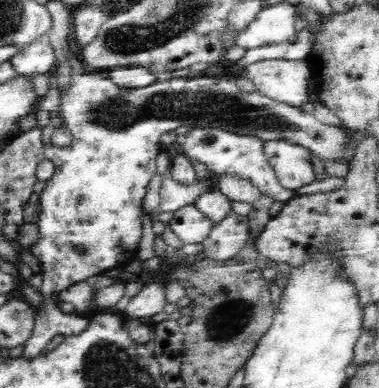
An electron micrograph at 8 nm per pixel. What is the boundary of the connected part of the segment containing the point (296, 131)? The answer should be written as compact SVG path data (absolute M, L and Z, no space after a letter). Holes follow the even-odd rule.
M74 75L66 93L62 93L60 117L52 113L52 123L42 127L44 156L55 165L53 176L46 181L46 186L39 195L40 216L37 222L37 241L30 247L33 255L38 257L42 275L40 291L44 305L35 312L34 329L30 339L26 341L23 355L33 357L42 354L42 350L57 335L75 336L89 326L89 316L79 315L71 318L59 308L57 294L71 285L99 275L112 268L124 267L136 258L140 237L142 237L142 221L147 216L143 210L143 201L148 183L156 173L157 155L163 148L160 136L176 127L185 125L189 129L196 126L212 126L231 130L238 134L255 134L264 141L285 140L290 145L308 149L320 159L330 161L347 161L350 163L356 148L350 146L350 134L340 126L327 125L319 121L313 113L306 113L300 106L276 101L262 95L258 90L242 91L234 81L228 78L203 77L190 75L176 77L170 81L154 82L143 88L128 89L127 86L116 85L112 79L102 75ZM65 125L74 135L74 143L70 147L54 146L50 137L54 130Z

